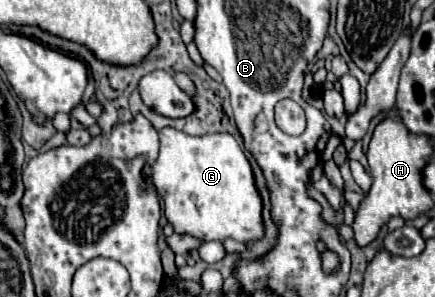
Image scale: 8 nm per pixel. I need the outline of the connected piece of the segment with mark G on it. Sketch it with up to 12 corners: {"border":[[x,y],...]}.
{"border":[[161,130],[143,178],[177,234],[263,236],[231,134]]}

